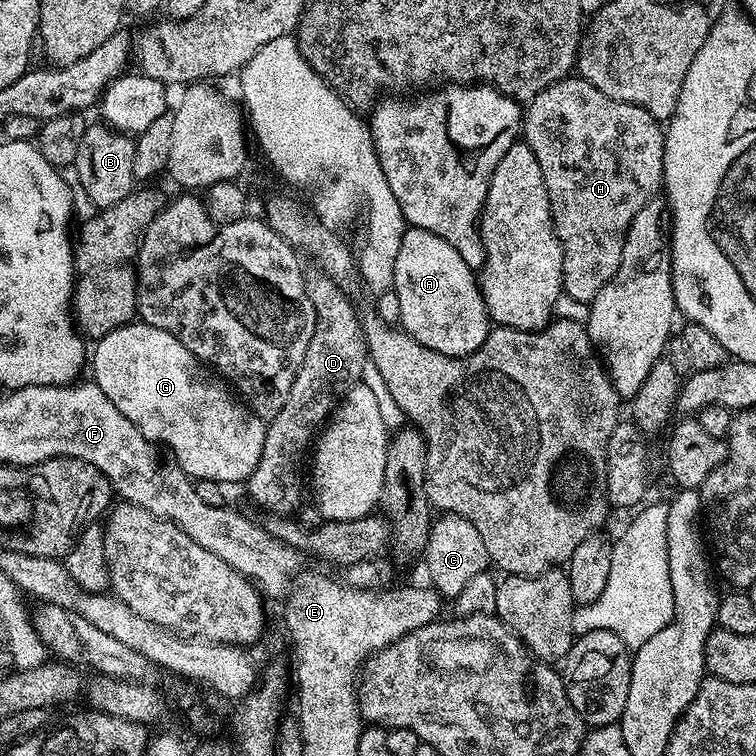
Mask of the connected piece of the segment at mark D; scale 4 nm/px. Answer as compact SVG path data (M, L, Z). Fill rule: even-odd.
M323 274L315 275L309 275L306 280L308 297L314 306L316 315L314 334L310 338L310 346L306 346L306 358L302 362L302 366L298 366L294 386L290 386L290 394L286 394L286 402L282 402L282 410L278 410L278 414L273 420L267 421L262 458L258 458L258 466L254 466L254 470L248 475L246 481L249 498L258 507L265 508L263 511L268 514L292 514L301 507L300 495L303 494L304 488L306 492L306 453L309 451L318 429L332 415L336 405L344 399L345 394L355 384L361 383L362 368L370 360L368 343L364 341L362 316L359 311L356 313L355 306L348 301L349 293L338 287L332 277Z

